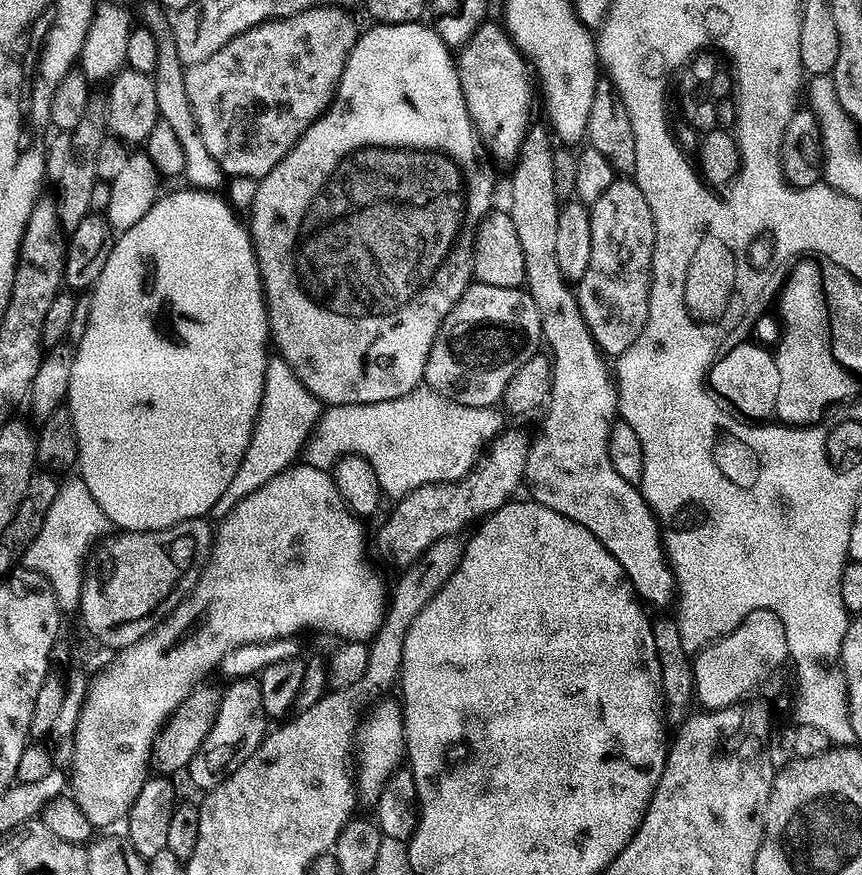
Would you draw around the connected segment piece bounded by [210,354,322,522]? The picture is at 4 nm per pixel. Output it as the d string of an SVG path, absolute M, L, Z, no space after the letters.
M279 354L268 357L266 366L266 378L264 379L264 393L260 409L254 422L254 430L250 434L250 442L246 446L246 454L238 466L238 474L230 478L230 486L226 486L222 498L214 502L210 513L213 521L219 522L246 498L246 494L254 494L258 486L266 486L270 478L297 463L298 457L304 449L304 443L308 440L314 426L320 420L322 405L320 399L306 390L302 382Z

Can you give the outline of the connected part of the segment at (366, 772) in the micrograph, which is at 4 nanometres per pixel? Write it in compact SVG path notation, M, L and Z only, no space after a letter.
M383 700L371 705L372 713L365 720L363 717L359 721L354 735L354 788L361 801L378 801L387 781L406 760L404 710L401 701Z

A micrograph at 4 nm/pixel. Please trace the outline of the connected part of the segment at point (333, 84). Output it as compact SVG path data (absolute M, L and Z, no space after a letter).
M317 6L295 12L292 16L266 19L258 26L230 38L230 42L226 42L226 46L222 46L222 50L218 50L218 54L210 54L210 58L206 58L206 62L187 65L184 74L186 94L190 98L190 106L194 106L194 118L198 122L198 130L202 134L202 142L206 142L206 150L210 150L210 154L214 154L214 162L218 162L218 166L222 166L225 177L253 176L253 178L259 178L270 174L270 170L274 166L278 166L278 162L282 162L282 158L286 158L289 150L304 137L306 129L311 128L314 121L319 120L331 108L332 101L336 99L336 89L340 86L340 79L351 58L352 48L355 47L357 39L358 31L356 32L356 24L352 21L350 13L343 12L340 8Z

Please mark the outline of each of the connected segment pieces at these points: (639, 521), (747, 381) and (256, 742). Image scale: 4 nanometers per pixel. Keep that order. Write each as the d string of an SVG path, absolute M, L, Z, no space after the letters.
M533 129L524 147L519 153L516 170L512 174L512 205L506 208L514 222L514 230L518 230L518 242L522 242L522 258L526 262L524 284L538 306L538 314L542 322L543 343L552 347L552 390L547 401L548 417L544 420L544 429L540 437L528 448L528 467L526 469L527 487L532 487L531 499L536 503L578 522L578 526L586 526L614 558L618 558L624 567L632 589L636 591L641 601L654 604L671 605L674 600L674 581L671 569L666 563L662 545L662 530L655 515L648 508L648 503L640 495L637 485L626 482L618 470L610 462L608 453L608 430L613 420L618 416L618 397L613 373L604 363L605 357L596 347L594 338L582 318L582 310L576 301L576 293L570 289L561 271L558 270L556 258L556 235L558 234L558 214L561 205L554 194L554 151L553 141L549 133Z
M745 342L734 346L712 366L708 386L729 409L737 408L748 422L764 422L775 413L778 398L778 366L775 355L760 344Z
M236 678L227 689L223 689L220 698L220 709L218 718L214 718L214 726L210 726L210 734L198 746L194 758L186 769L186 775L192 779L192 784L196 788L211 790L217 788L246 758L250 758L256 749L263 742L266 733L270 728L270 717L265 714L262 706L262 690L259 679L256 678Z

